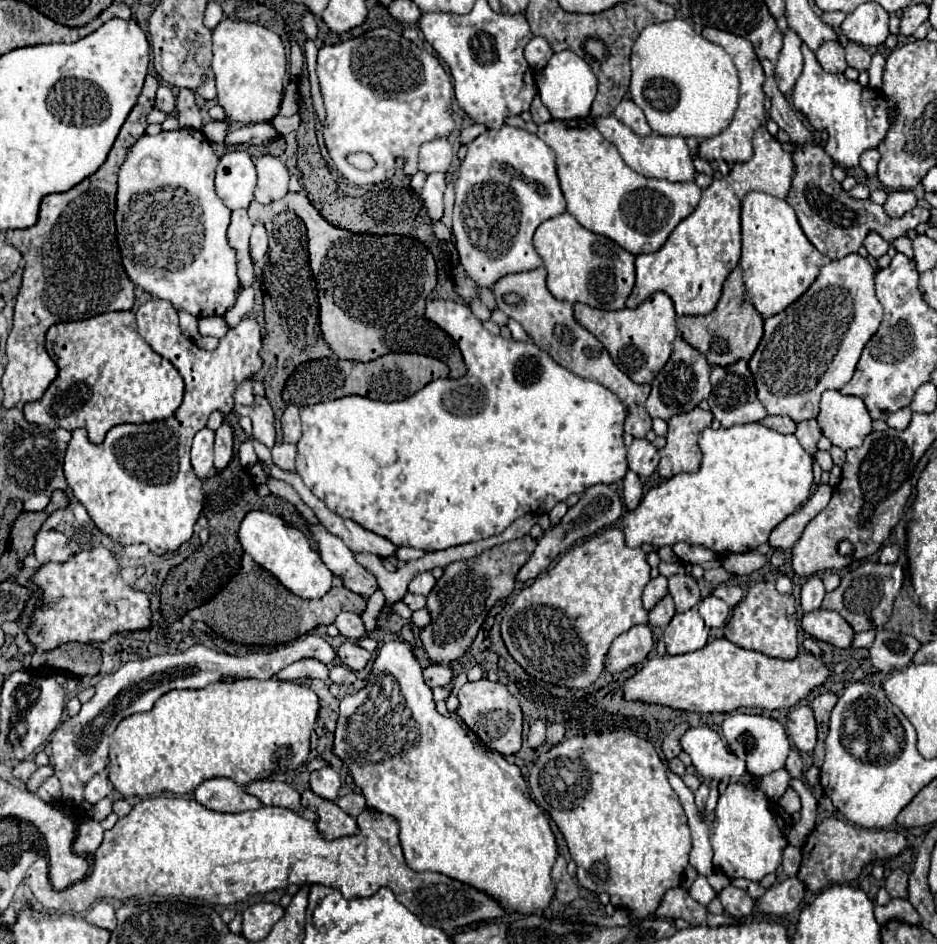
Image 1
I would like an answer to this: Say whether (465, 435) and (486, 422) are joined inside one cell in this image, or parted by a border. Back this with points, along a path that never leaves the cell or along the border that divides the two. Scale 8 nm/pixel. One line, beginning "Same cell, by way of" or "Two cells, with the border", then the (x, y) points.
Same cell, by way of (479, 435)

